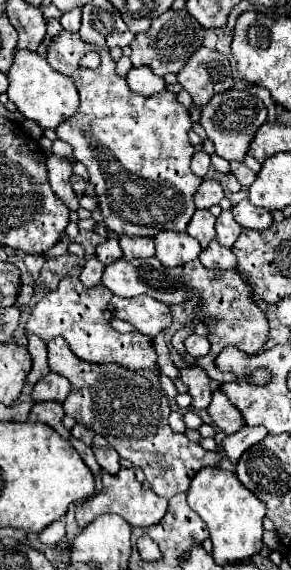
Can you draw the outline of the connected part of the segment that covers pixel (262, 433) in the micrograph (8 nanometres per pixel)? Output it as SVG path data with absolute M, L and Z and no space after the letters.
M244 425L240 431L236 431L236 433L232 433L232 435L226 435L226 439L222 441L222 449L224 449L226 457L228 457L232 463L236 463L236 461L240 459L240 455L242 455L250 445L262 441L266 435L268 435L268 431L262 429L262 427L248 427L248 425Z

